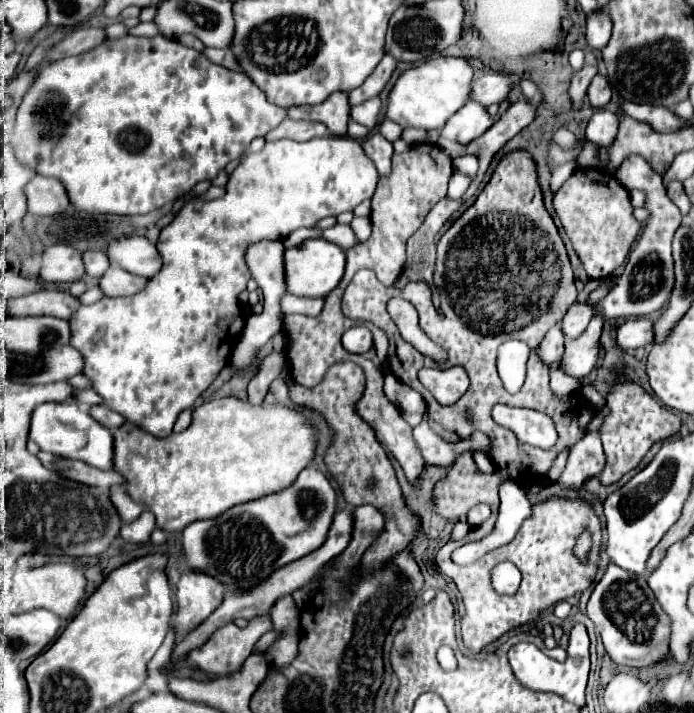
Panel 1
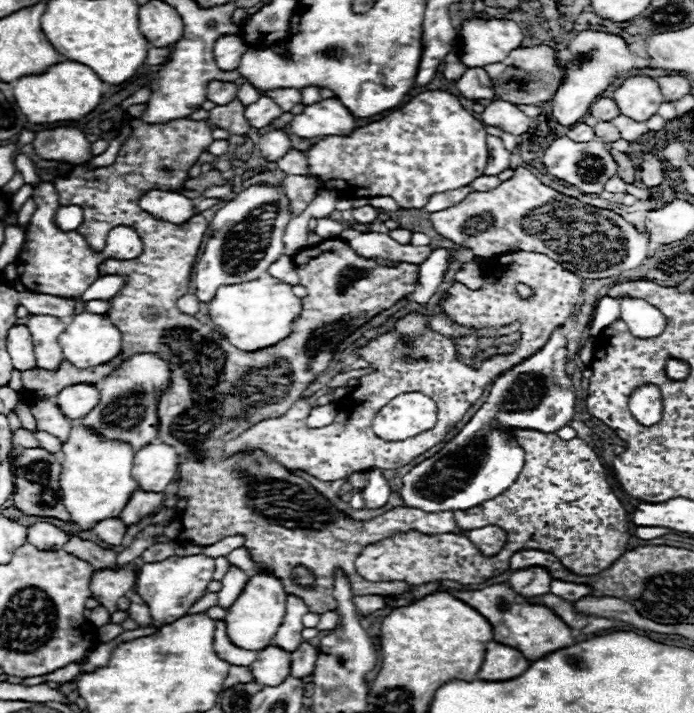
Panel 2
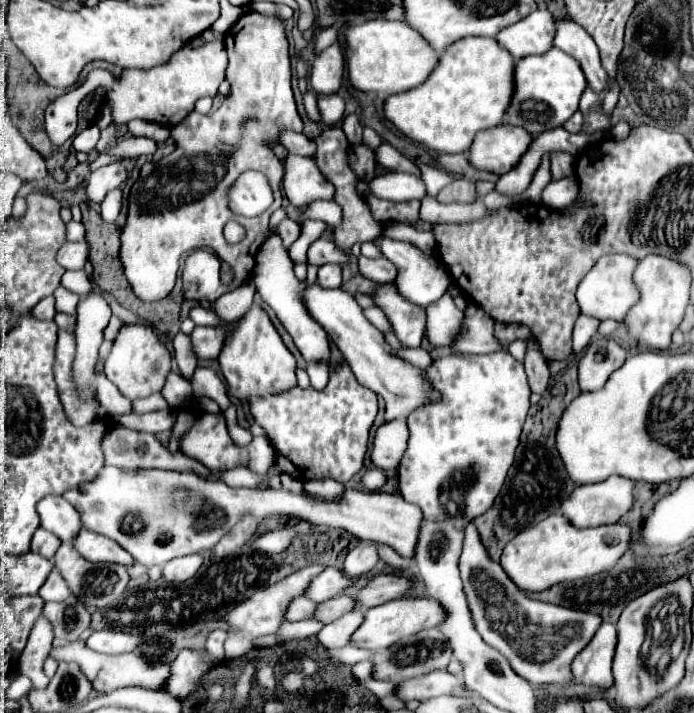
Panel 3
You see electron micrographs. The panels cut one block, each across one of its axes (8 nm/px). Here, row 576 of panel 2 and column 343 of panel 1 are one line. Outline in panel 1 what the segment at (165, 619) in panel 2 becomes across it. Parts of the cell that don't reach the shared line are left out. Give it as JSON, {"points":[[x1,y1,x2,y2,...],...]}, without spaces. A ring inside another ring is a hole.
{"points":[[324,136,324,138,310,140,310,142,278,140,278,142,266,142,262,152,248,154,244,158,244,162,230,174,228,184,226,184,226,194,222,198,218,198,218,200,200,200,200,198,196,198,196,200,186,202,186,206,178,212,178,216,160,232,160,238,158,238,158,244,156,244,160,254,162,254,162,258,164,258,164,266,162,266,160,274,150,278,150,284,140,294,128,296,128,298,102,298,100,302,96,302,92,306,80,306,80,310,70,318,70,326,72,326,72,340,70,342,72,342,72,346,76,350,82,352,82,356,86,360,84,374,94,382,94,390,104,398,106,406,110,410,122,414,127,422,136,424,136,426,156,434,158,438,168,436,172,432,172,426,174,426,178,414,182,410,190,408,198,400,198,396,218,378,222,368,228,366,230,354,232,354,232,348,234,348,234,344,228,344,228,340,234,334,234,332,230,332,230,326,234,322,242,322,242,328,236,330,238,332,238,340,240,340,240,334,244,330,246,320,242,318,242,308,240,308,240,302,238,302,238,294,242,290,246,290,246,284,252,278,252,274,250,274,250,270,246,266,246,260,244,260,246,248,256,244,256,242,260,242,260,240,284,240,294,230,312,228,326,216,338,216,342,212,352,212,362,200,372,198,372,194,376,190,376,184,378,184,378,178,380,178,380,174,378,174,374,162,366,156,360,140,354,140,354,138,348,138,348,136,336,136,336,138,334,136]]}

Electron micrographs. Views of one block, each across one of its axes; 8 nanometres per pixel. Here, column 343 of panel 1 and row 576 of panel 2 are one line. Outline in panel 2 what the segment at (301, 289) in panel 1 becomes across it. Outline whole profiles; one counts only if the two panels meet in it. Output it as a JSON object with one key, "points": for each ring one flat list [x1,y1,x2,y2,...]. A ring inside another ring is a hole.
{"points":[[256,570,254,576,250,576,250,580,246,582,242,594,228,608,228,616,226,616,228,638,234,644,238,644,240,648,262,650,270,644,272,636,278,630,278,624,282,624,284,612,286,612,286,592,284,592,280,578,276,578,264,570]]}

